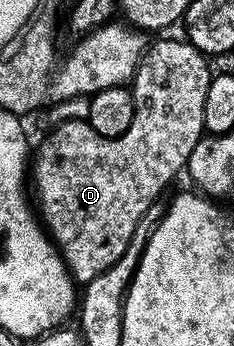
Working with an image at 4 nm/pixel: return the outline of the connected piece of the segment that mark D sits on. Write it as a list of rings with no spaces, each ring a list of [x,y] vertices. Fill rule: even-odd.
[[[187,38],[160,39],[157,43],[149,42],[140,57],[140,64],[130,83],[134,101],[134,121],[122,137],[102,137],[96,135],[92,126],[82,119],[71,119],[59,123],[43,136],[40,148],[35,148],[34,158],[30,163],[30,187],[34,192],[34,203],[38,208],[39,218],[51,240],[60,248],[64,264],[72,272],[77,284],[83,285],[94,281],[98,273],[110,269],[138,229],[138,221],[157,202],[164,191],[164,186],[183,172],[188,166],[190,153],[194,145],[205,134],[202,121],[202,108],[206,106],[206,89],[210,89],[213,68],[208,68],[209,60]]]

